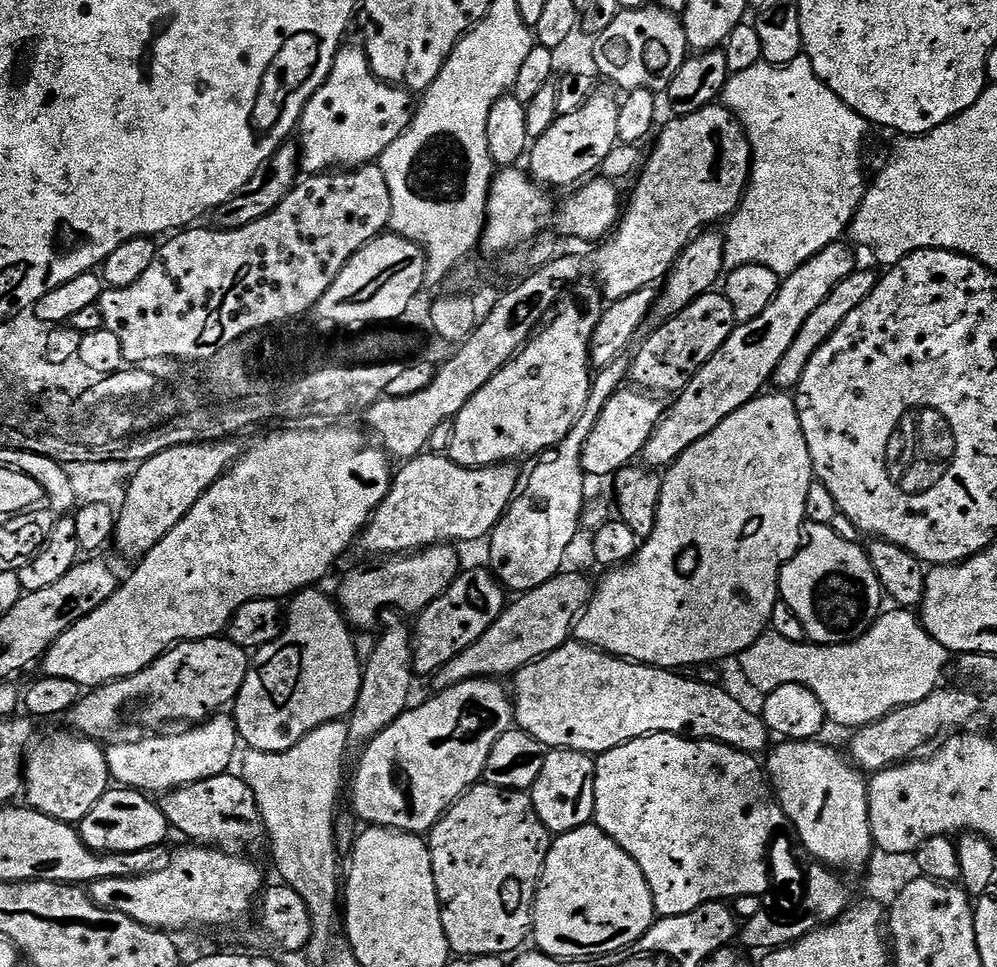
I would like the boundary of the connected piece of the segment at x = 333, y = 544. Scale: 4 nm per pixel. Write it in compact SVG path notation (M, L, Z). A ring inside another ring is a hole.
M296 428L293 432L276 432L273 436L266 437L257 448L252 448L249 452L247 449L240 459L218 478L218 482L214 482L214 486L205 490L202 498L198 498L198 502L194 502L194 506L185 514L182 522L178 522L178 526L174 526L174 530L170 530L170 534L162 538L162 542L158 542L142 557L137 563L140 565L129 574L128 580L126 576L111 598L102 602L98 610L86 614L86 618L68 627L48 647L48 651L42 657L43 675L70 678L78 682L84 690L99 688L101 684L108 684L111 680L121 680L146 670L146 666L150 666L163 652L167 652L178 644L183 644L185 640L205 640L211 636L220 636L232 621L232 616L238 610L238 606L246 606L246 602L280 600L291 597L297 592L303 592L306 588L319 585L321 583L319 580L335 566L336 559L351 544L353 547L354 541L368 525L368 519L376 512L377 506L384 501L388 488L392 485L394 472L393 469L388 469L390 457L383 447L373 444L368 441L366 433L359 432L356 428Z

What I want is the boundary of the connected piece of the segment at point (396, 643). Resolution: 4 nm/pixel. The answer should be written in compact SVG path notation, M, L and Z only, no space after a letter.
M392 624L384 633L379 633L374 652L363 661L364 677L358 702L351 716L347 717L348 738L353 745L367 746L382 730L394 723L409 707L412 696L412 634L409 625Z

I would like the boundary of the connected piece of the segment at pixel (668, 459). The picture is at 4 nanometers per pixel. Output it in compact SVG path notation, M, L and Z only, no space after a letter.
M837 242L826 246L826 250L814 254L814 258L810 258L810 262L798 266L798 270L783 277L774 302L770 302L770 306L766 306L766 310L762 310L762 314L758 314L758 318L745 324L737 324L736 329L730 334L730 338L726 338L723 346L712 355L710 362L702 365L698 374L694 374L692 381L673 399L676 401L673 402L672 408L670 404L664 415L660 417L660 425L656 427L654 434L650 434L650 438L646 442L642 453L642 460L645 460L643 463L652 470L667 469L686 449L694 446L694 442L706 438L706 434L710 434L710 430L714 430L722 421L730 418L730 414L734 414L734 410L746 406L751 400L755 400L757 396L761 395L765 391L764 383L767 380L769 383L775 377L777 366L782 362L786 350L790 350L790 342L794 342L794 338L798 334L798 330L802 330L806 318L810 318L810 314L814 314L814 310L818 310L818 306L822 306L822 302L826 302L829 294L851 272L857 271L857 268L858 264L852 257L851 250L844 245L844 242Z

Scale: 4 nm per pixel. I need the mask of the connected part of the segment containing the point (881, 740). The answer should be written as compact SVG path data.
M947 686L941 687L930 693L922 702L902 706L886 714L881 720L867 724L865 728L855 729L853 736L856 737L852 740L851 763L868 774L878 773L894 764L902 764L905 760L915 757L919 753L916 751L923 744L930 743L935 736L943 737L953 730L968 726L963 724L970 723L979 712L980 700L974 693L959 692L958 689L947 688Z

